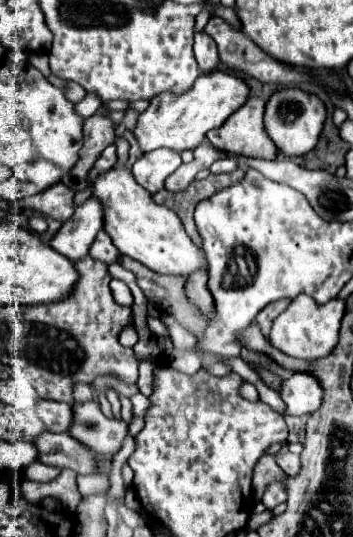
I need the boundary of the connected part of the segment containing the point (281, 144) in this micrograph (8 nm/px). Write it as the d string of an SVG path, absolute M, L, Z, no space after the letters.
M282 88L274 92L266 104L264 126L284 156L302 156L318 144L326 116L326 104L316 94L304 92L302 88Z

